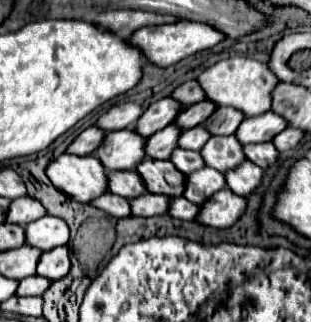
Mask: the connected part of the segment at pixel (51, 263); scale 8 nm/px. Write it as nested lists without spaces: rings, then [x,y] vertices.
[[[63,245],[63,247],[55,247],[47,253],[43,253],[39,257],[39,265],[37,265],[37,275],[41,277],[47,277],[51,281],[55,279],[61,279],[67,275],[69,271],[69,249]]]

